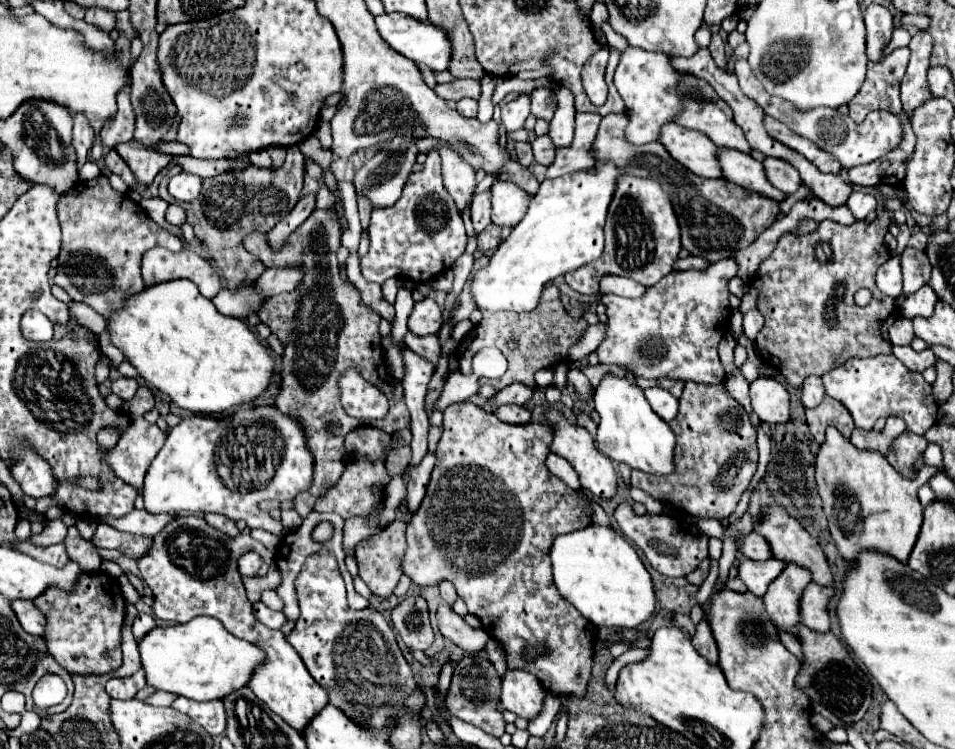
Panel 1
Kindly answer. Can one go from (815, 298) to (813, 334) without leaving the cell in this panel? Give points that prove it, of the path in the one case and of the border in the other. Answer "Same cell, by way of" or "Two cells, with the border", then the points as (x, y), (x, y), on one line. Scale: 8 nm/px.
Same cell, by way of (817, 316)

